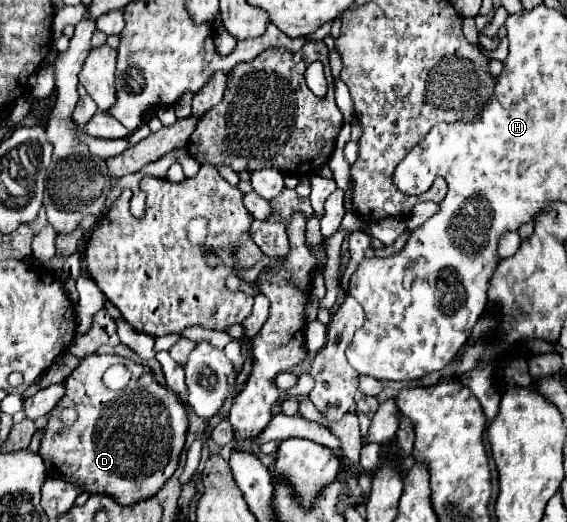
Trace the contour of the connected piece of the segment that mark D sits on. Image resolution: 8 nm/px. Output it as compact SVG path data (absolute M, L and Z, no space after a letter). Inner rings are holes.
M90 354L82 358L80 366L64 380L64 396L60 398L58 406L48 414L48 424L42 430L40 456L46 464L48 478L62 478L70 484L80 486L88 494L110 496L122 506L130 506L156 496L156 492L166 484L166 480L174 474L178 466L178 458L186 442L188 414L184 404L178 400L178 396L174 396L174 392L170 392L170 388L160 386L154 378L150 382L142 382L144 374L144 366L128 358L100 354ZM112 364L124 364L132 372L132 378L124 390L114 392L102 384L102 374ZM62 408L74 408L78 412L78 420L74 426L64 426L58 420Z

